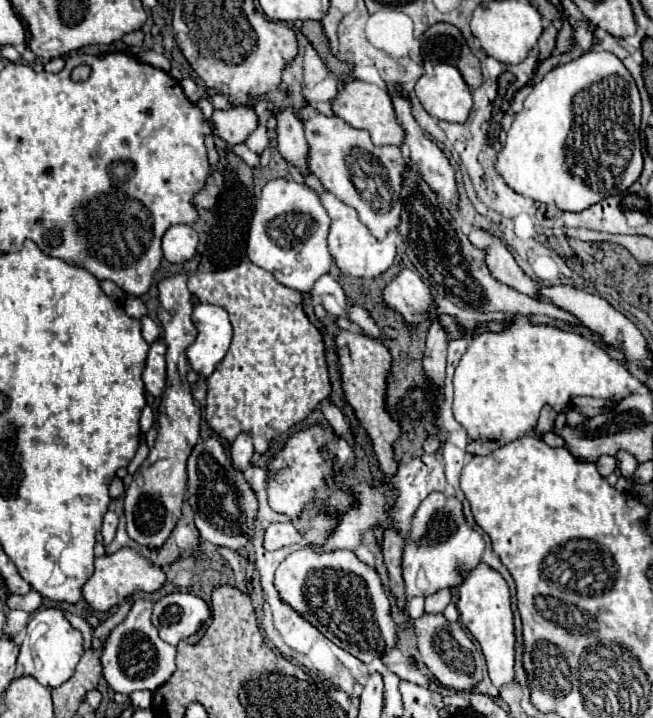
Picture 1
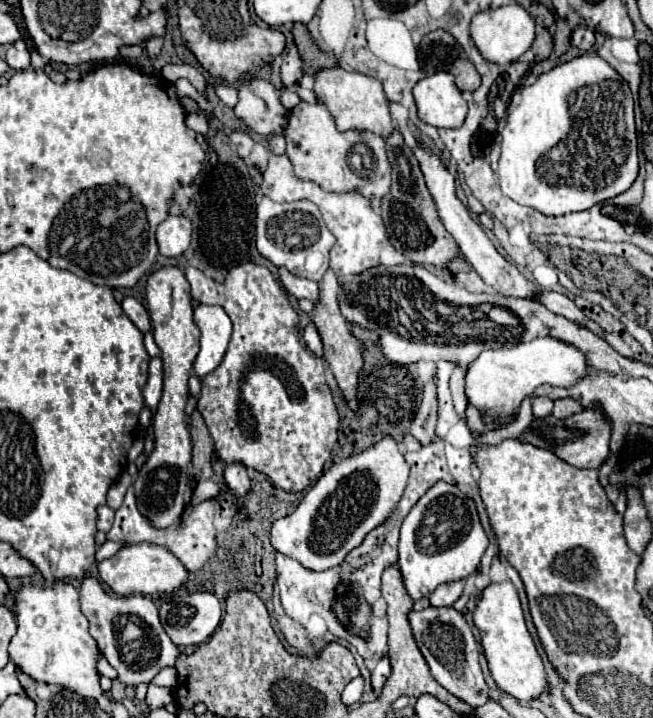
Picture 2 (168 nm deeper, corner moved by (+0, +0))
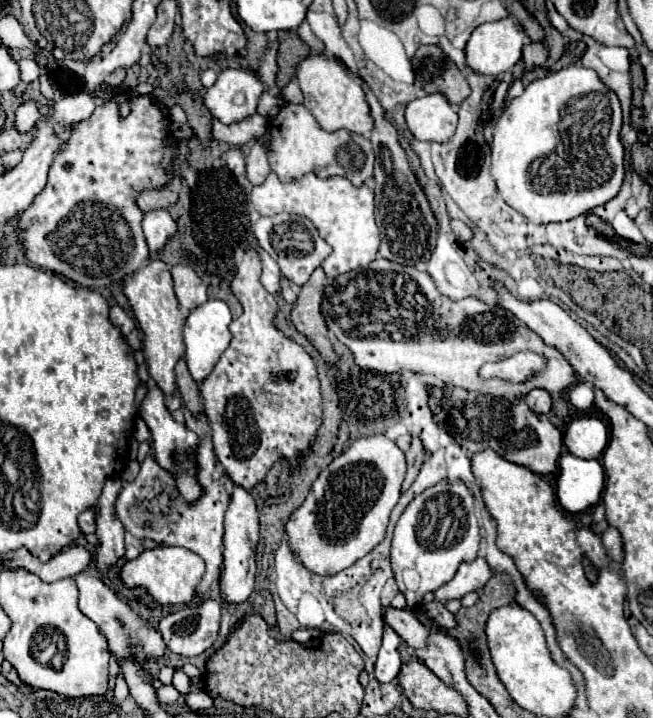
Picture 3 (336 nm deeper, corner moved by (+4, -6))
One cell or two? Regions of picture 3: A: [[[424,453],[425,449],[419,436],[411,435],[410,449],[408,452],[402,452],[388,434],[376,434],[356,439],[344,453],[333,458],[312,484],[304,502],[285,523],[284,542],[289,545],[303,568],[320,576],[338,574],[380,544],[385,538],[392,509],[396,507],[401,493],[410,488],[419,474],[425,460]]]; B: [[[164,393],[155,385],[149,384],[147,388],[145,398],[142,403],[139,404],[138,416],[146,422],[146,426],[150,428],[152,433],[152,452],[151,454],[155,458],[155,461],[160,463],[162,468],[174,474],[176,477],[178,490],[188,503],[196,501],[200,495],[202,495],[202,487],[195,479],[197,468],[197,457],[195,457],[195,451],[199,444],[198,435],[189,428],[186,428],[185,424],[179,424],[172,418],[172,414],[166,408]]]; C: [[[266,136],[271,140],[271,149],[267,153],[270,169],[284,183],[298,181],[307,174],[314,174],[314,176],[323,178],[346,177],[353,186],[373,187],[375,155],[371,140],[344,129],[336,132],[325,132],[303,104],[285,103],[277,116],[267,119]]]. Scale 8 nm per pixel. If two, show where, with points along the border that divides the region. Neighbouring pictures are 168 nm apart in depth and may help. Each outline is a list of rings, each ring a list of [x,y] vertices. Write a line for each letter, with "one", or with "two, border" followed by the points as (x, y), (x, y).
A: two, border (405, 452), (406, 471), (401, 483), (400, 489), (402, 491)
B: one
C: one

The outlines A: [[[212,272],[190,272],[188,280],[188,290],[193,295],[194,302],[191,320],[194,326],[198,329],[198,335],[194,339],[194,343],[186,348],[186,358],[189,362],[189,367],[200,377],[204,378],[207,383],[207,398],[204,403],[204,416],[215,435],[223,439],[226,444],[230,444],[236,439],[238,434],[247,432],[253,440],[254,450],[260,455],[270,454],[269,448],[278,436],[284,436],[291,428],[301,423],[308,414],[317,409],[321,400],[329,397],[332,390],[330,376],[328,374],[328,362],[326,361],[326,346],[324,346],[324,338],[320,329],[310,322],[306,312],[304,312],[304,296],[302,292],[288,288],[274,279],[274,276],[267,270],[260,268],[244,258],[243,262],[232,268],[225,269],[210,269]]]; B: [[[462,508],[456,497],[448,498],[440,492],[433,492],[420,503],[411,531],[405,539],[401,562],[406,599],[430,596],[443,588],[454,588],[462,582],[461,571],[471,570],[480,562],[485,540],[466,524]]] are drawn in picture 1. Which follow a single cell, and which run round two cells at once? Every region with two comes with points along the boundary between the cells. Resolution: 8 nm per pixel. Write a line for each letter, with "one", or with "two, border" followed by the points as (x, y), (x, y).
A: two, border (196, 302), (219, 305), (228, 314), (232, 329), (232, 337), (225, 354), (205, 379)
B: one

